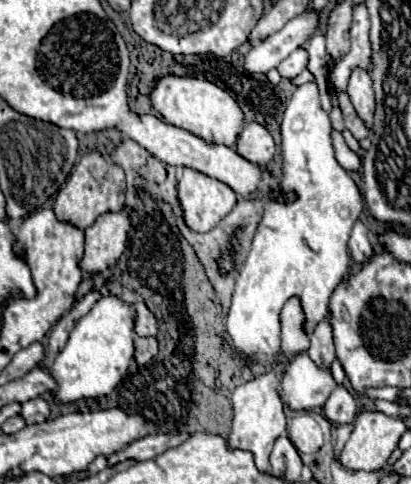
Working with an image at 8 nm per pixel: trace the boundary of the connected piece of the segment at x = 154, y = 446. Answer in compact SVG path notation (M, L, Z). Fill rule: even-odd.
M150 434L144 436L142 440L136 440L134 444L130 444L128 448L124 448L122 452L116 452L108 458L108 464L116 464L122 462L126 458L134 458L134 460L150 460L162 452L166 452L168 448L174 448L178 444L182 444L184 440L188 440L190 434Z

